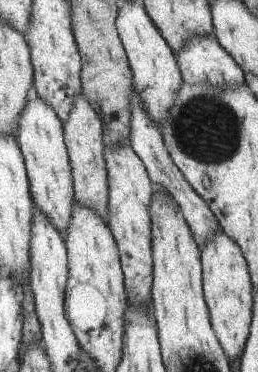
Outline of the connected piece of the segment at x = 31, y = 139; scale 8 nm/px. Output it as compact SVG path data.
M33 95L31 102L19 118L17 136L23 156L26 157L27 172L37 209L41 209L57 226L64 240L71 215L74 214L73 169L70 165L69 149L66 147L65 127L57 113L39 96Z

